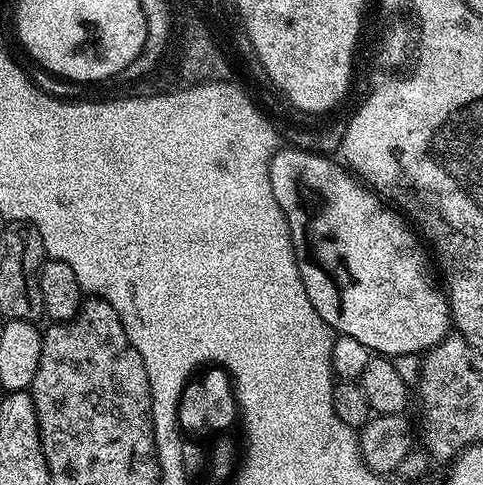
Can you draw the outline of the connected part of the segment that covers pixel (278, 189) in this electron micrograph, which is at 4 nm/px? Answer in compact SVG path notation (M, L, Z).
M293 146L279 147L270 159L272 192L276 194L276 202L283 214L286 215L286 221L290 227L290 240L294 244L294 256L298 259L298 269L300 269L300 278L304 282L304 290L308 290L308 298L312 302L312 306L316 306L316 314L320 314L320 318L324 318L324 322L328 322L328 326L334 329L335 333L356 338L356 342L360 342L370 349L371 353L391 358L412 354L413 352L425 354L431 348L436 347L451 331L452 317L449 303L440 291L439 285L437 288L426 277L426 260L422 257L421 246L418 245L419 237L413 231L410 233L406 229L407 221L393 207L383 203L367 185L355 179L341 163L338 165L333 164L334 162L329 156L320 156L317 152L305 152L304 149Z

